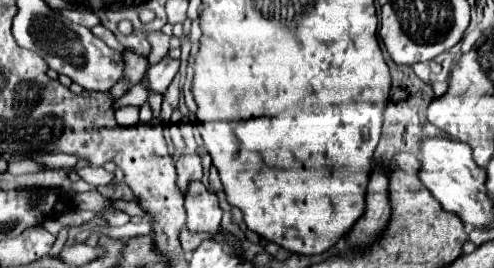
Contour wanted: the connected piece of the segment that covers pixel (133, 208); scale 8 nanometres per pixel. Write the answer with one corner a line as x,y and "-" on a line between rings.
119,199
114,201
114,206
127,213
129,216
147,216
145,211
134,201

